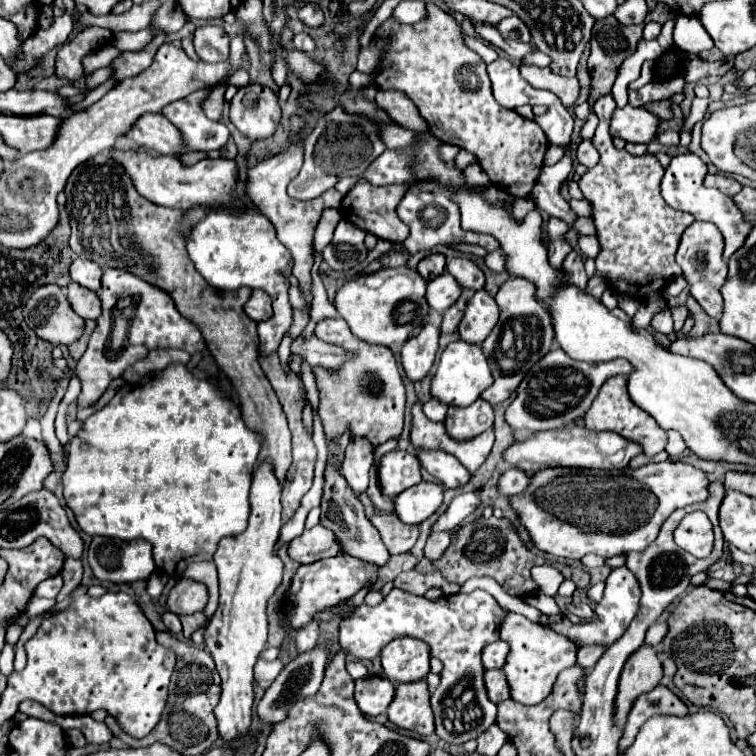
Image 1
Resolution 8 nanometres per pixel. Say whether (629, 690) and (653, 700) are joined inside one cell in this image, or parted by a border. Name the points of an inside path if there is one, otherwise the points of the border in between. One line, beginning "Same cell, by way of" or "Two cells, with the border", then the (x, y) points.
Two cells, with the border (623, 730), (625, 729), (628, 715), (634, 706), (634, 701), (640, 695), (652, 691), (659, 684)

